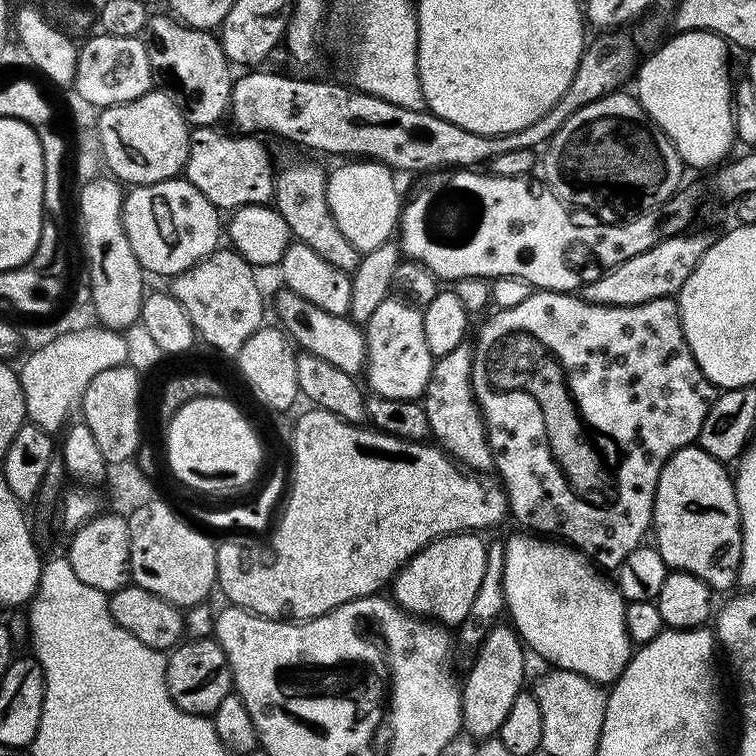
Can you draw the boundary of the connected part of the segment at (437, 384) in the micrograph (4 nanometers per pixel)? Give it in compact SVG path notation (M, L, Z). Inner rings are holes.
M465 342L439 357L432 365L430 382L422 397L426 422L430 422L430 436L438 442L457 464L476 474L491 473L494 468L492 447L486 434L480 407L476 405L472 389L472 344Z

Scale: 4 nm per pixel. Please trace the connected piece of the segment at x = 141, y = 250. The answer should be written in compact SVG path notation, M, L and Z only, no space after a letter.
M173 178L154 182L153 184L138 184L127 189L122 210L122 222L126 230L126 238L130 238L130 250L134 250L134 258L144 268L145 273L156 276L174 278L186 270L190 270L198 261L205 260L211 252L221 247L222 216L204 195L190 181L183 178Z

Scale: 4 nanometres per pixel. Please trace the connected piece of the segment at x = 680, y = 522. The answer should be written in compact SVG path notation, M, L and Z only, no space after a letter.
M698 446L678 450L668 459L666 466L662 466L652 507L651 531L654 536L656 532L654 546L662 554L664 563L669 569L702 578L702 582L706 582L714 590L728 588L732 583L737 583L742 558L742 530L736 486L730 472L724 468L727 468L725 461L706 454L706 450Z

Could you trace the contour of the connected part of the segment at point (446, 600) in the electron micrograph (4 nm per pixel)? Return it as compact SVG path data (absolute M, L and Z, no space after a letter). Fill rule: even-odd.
M453 532L430 542L401 568L390 585L391 599L406 612L441 626L458 626L470 614L482 574L486 574L488 544L472 532Z

